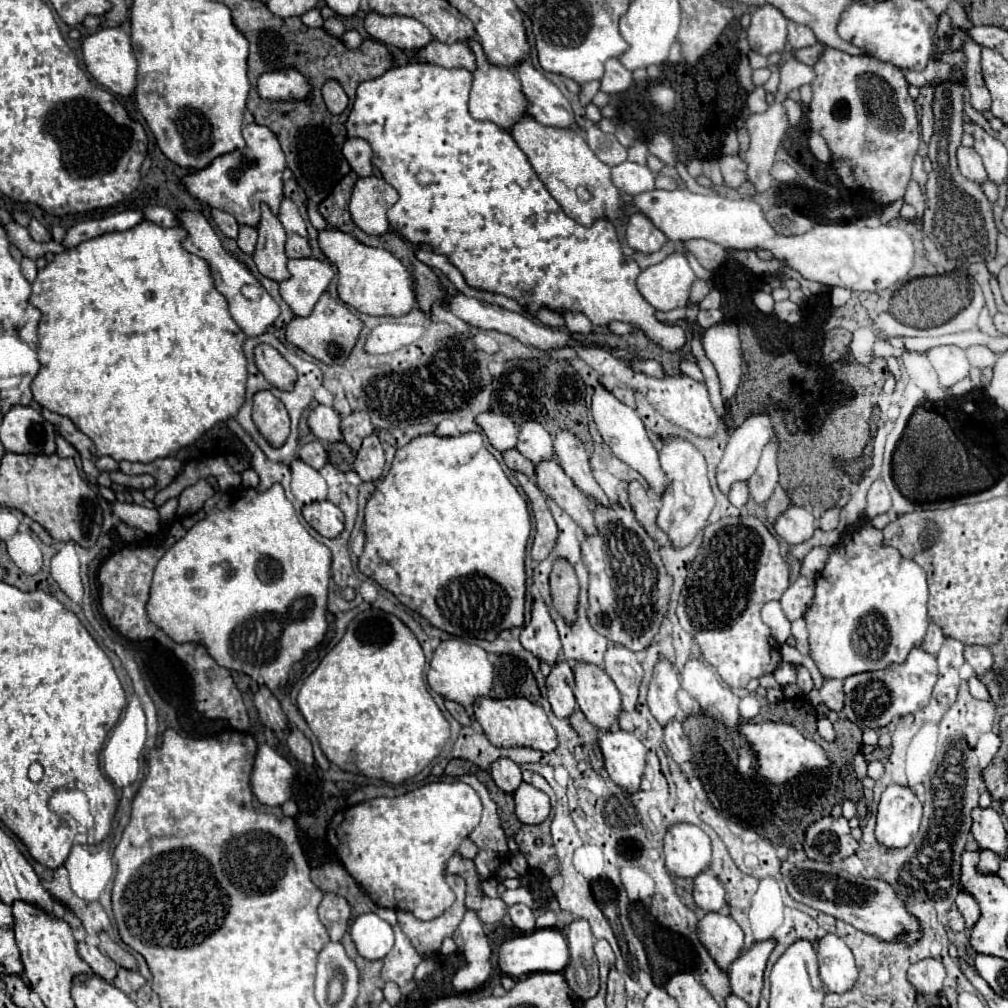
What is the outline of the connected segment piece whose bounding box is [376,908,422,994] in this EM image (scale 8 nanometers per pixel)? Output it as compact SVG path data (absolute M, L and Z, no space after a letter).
M378 908L376 914L380 918L384 918L386 922L390 922L390 926L394 928L394 936L396 936L396 944L394 948L386 954L384 958L384 966L382 966L382 978L396 982L400 986L402 992L412 992L416 982L414 982L414 970L420 964L420 956L416 956L414 946L410 944L410 940L404 936L404 932L400 930L398 922L396 922L396 912L388 910L388 908Z

